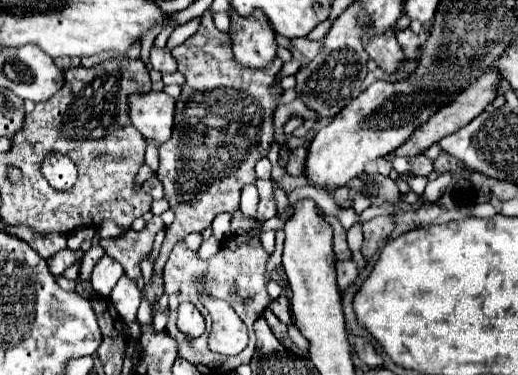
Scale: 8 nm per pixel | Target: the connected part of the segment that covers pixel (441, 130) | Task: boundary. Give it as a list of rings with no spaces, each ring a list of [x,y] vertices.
[[[489,72],[489,74],[481,76],[475,84],[471,84],[467,90],[463,90],[463,94],[461,94],[459,98],[455,98],[449,106],[445,106],[443,110],[435,112],[433,118],[429,118],[427,124],[419,126],[419,130],[415,130],[415,134],[411,134],[411,138],[409,138],[403,146],[399,146],[399,150],[395,150],[395,154],[397,154],[397,156],[415,156],[417,152],[423,152],[423,150],[429,148],[431,144],[439,142],[443,136],[453,134],[455,130],[461,130],[463,126],[467,126],[467,122],[471,122],[471,118],[479,116],[479,114],[485,110],[485,106],[495,100],[495,96],[497,96],[497,94],[495,94],[495,92],[497,92],[497,84],[495,84],[495,82],[497,82],[497,80],[499,80],[499,76],[497,76],[495,72]]]

